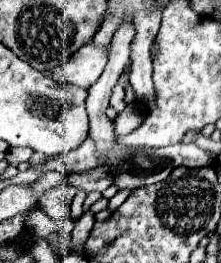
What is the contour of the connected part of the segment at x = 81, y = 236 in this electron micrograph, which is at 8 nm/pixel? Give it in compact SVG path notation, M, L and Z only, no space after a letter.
M88 211L88 213L84 213L84 215L76 221L76 225L74 225L74 231L72 231L72 247L84 245L84 241L86 241L88 235L90 235L92 225L94 225L94 213Z

